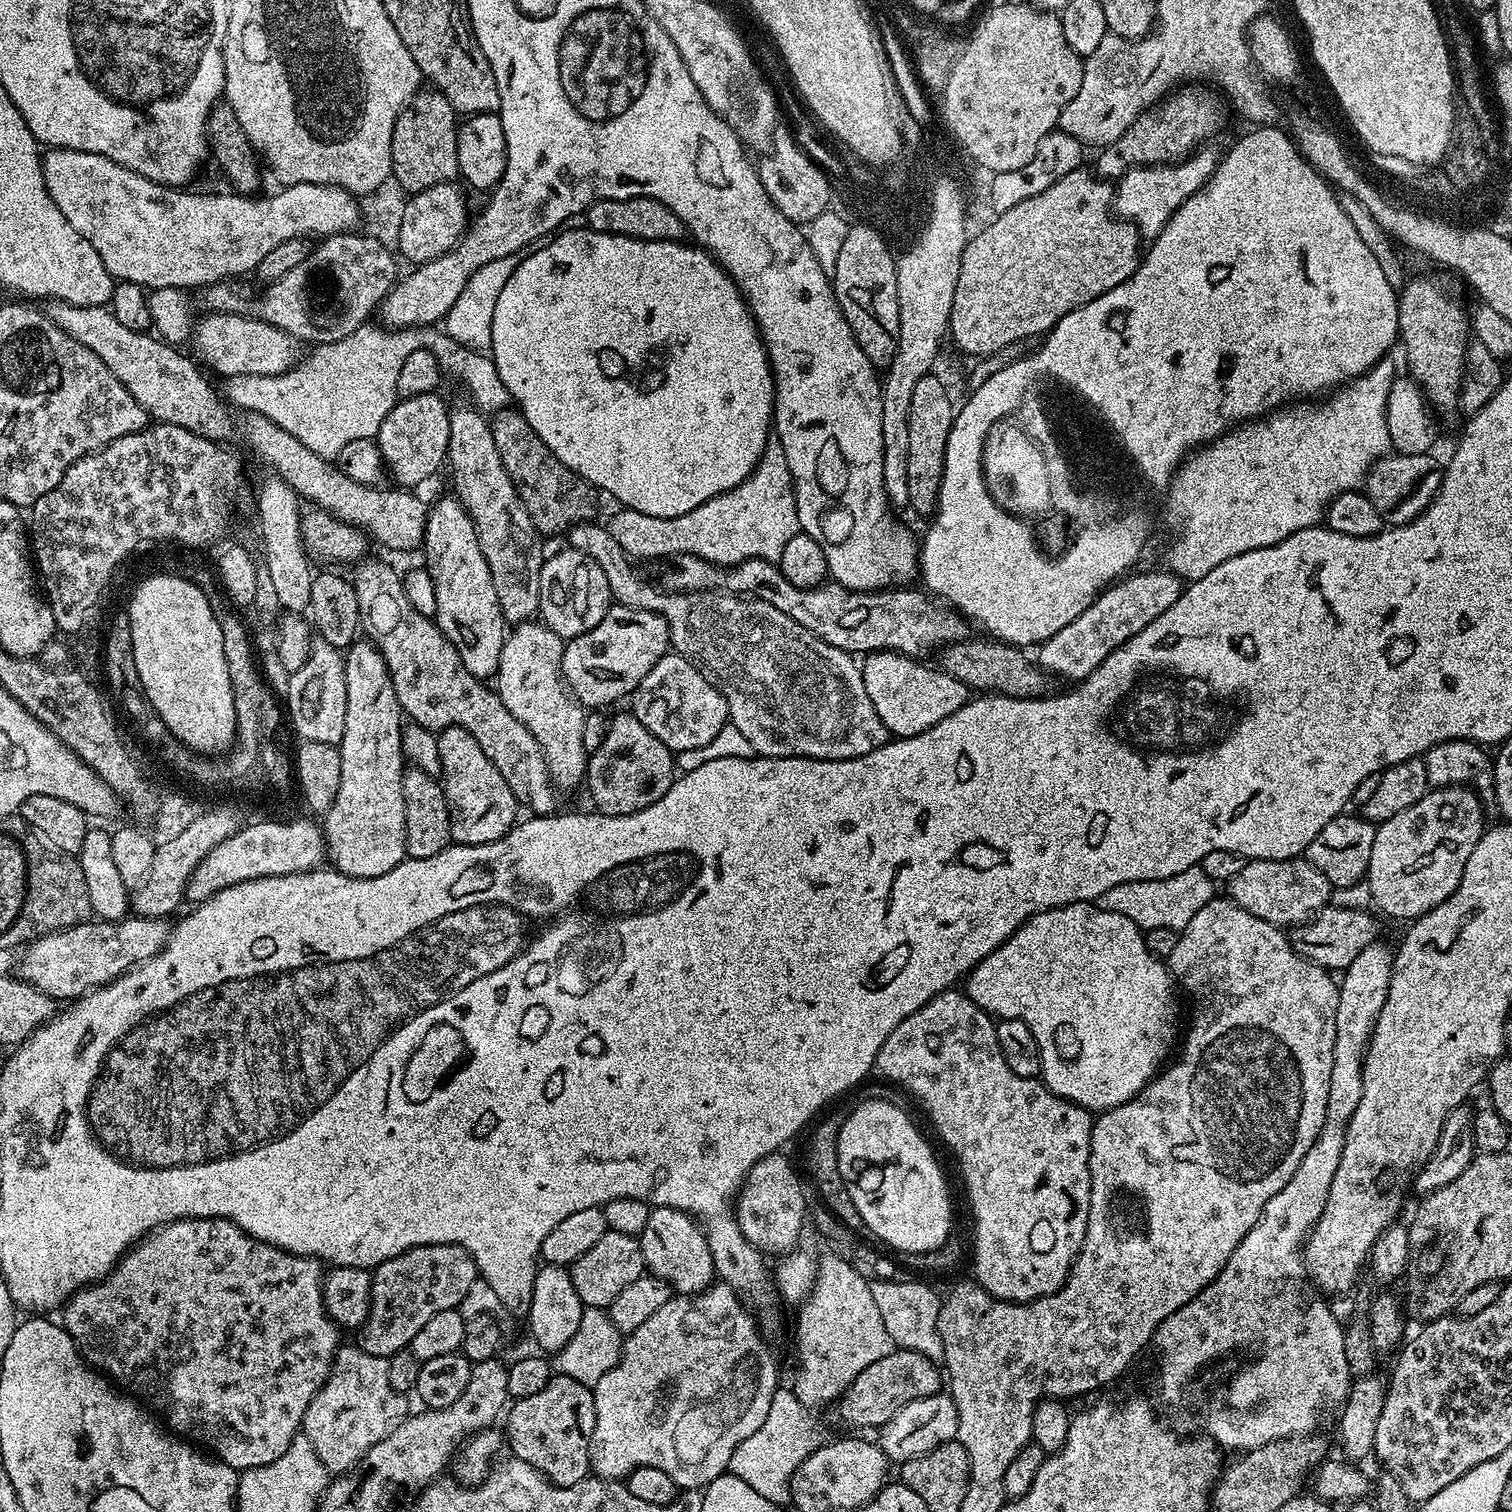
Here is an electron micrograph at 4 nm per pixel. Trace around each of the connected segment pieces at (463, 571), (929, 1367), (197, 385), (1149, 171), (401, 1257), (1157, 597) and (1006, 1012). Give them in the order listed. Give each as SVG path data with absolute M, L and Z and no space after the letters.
M448 494L429 507L423 552L422 564L434 582L434 594L438 598L434 617L436 625L450 646L458 650L458 658L462 658L462 666L466 666L470 674L481 678L495 677L502 658L506 621L502 606L498 606L498 594L494 594L490 566L486 566L482 546L478 546L474 522L455 495Z
M897 1347L886 1357L871 1362L866 1370L862 1370L854 1378L853 1384L838 1400L840 1416L852 1427L849 1429L872 1428L876 1430L881 1424L890 1422L890 1418L894 1418L894 1414L902 1410L902 1406L918 1398L935 1396L941 1388L942 1372L936 1362L912 1349Z
M48 300L46 306L50 322L70 334L74 342L82 342L86 350L94 350L94 354L110 366L110 374L114 374L114 378L118 378L118 382L134 394L134 402L138 402L138 406L142 406L153 421L182 426L217 442L228 442L224 440L235 434L236 420L228 413L229 405L222 399L221 393L219 396L211 384L200 376L197 361L183 356L179 347L165 343L148 332L129 330L118 322L118 318L114 318L107 307L83 308L61 300Z
M1201 146L1175 164L1145 164L1129 168L1119 177L1114 188L1114 212L1119 219L1129 220L1145 241L1155 240L1170 218L1204 183L1220 165L1222 156L1212 146Z
M457 1244L414 1246L371 1269L371 1274L370 1310L366 1322L358 1330L358 1347L366 1354L385 1358L405 1351L414 1334L418 1334L434 1314L459 1309L462 1298L466 1298L470 1286L474 1286L478 1278L474 1258Z
M1171 570L1164 572L1140 572L1137 576L1128 574L1123 577L1115 586L1109 586L1100 593L1100 597L1092 603L1089 608L1082 610L1070 626L1062 626L1058 634L1051 636L1039 645L1038 663L1045 672L1053 677L1061 676L1068 682L1079 682L1085 680L1118 646L1122 646L1138 630L1146 630L1158 614L1166 614L1174 602L1178 602L1182 591L1181 577Z
M1094 902L1068 904L1065 908L1047 908L1046 911L1030 917L1017 932L1010 938L1006 938L1006 942L1002 942L1002 946L998 946L998 950L994 950L986 959L978 962L978 966L966 977L966 985L968 984L966 994L989 1016L1000 1020L1021 1020L1026 1022L1026 1026L1030 1026L1030 1034L1034 1034L1034 1042L1038 1042L1040 1047L1042 1083L1047 1086L1053 1096L1059 1096L1062 1100L1068 1100L1072 1104L1087 1108L1093 1114L1106 1112L1114 1106L1122 1106L1126 1101L1134 1099L1151 1080L1156 1079L1162 1065L1169 1059L1167 1056L1172 1043L1175 1040L1177 1043L1178 1040L1178 1032L1176 1036L1176 992L1178 993L1178 988L1168 970L1167 963L1161 957L1159 960L1148 949L1144 936L1142 929L1134 922L1130 922L1130 918L1122 914L1114 914L1110 910L1102 910Z

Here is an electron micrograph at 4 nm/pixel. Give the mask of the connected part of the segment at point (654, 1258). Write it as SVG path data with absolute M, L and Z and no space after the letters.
M653 1207L646 1218L645 1228L639 1232L644 1267L651 1275L667 1282L673 1293L690 1296L711 1288L717 1279L714 1258L710 1254L708 1237L703 1227L681 1208Z

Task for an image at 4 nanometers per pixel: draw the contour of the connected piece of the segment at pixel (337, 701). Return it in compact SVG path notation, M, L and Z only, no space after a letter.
M316 638L312 641L310 658L306 658L306 666L302 670L291 673L288 679L288 704L286 700L286 716L292 719L301 741L326 742L339 745L342 734L346 730L346 674L344 673L344 656L341 649L330 646L330 642Z

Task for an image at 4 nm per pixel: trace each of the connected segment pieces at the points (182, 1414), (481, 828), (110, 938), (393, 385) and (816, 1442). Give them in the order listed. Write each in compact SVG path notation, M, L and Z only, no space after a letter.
M218 1218L171 1220L169 1224L163 1224L161 1228L155 1228L153 1232L137 1240L103 1280L89 1284L68 1297L62 1308L62 1313L64 1312L62 1326L71 1334L81 1356L91 1367L99 1370L105 1377L111 1378L121 1389L127 1390L145 1405L153 1404L164 1415L163 1423L175 1435L203 1446L215 1459L232 1468L237 1470L257 1468L266 1466L282 1458L282 1454L286 1454L290 1442L295 1440L301 1431L306 1406L310 1406L314 1394L318 1394L318 1390L326 1382L326 1378L332 1372L336 1354L342 1347L341 1329L329 1318L327 1310L324 1309L325 1275L321 1261L314 1260L310 1256L295 1256L293 1252L287 1252L278 1246L270 1246L243 1232L232 1220Z
M461 728L439 729L437 744L443 768L444 797L452 819L452 840L458 844L489 844L502 839L517 823L518 805L514 798L514 790L510 790L510 786L506 786L506 778L502 778L498 766L494 766L494 762L490 762L490 758L486 758L486 750L482 750L482 746L478 746L474 734Z
M129 915L123 920L93 919L75 924L61 932L47 932L23 949L19 979L42 990L53 1001L71 1002L93 988L106 984L129 972L131 968L156 956L164 948L170 931L169 921L154 916Z
M369 322L363 324L358 331L350 334L346 338L342 338L338 342L330 342L329 344L322 344L311 349L312 353L305 355L289 372L283 372L277 376L263 376L262 374L238 374L237 376L227 377L226 384L228 384L228 396L226 392L226 400L229 405L235 406L237 409L245 412L257 412L266 418L270 418L270 422L274 422L278 426L282 426L282 430L286 430L286 434L292 434L294 438L298 438L298 442L302 442L302 446L306 446L310 450L314 450L314 454L325 458L335 458L342 450L342 446L346 446L355 440L372 440L378 434L378 430L382 426L382 422L386 422L386 414L390 414L390 410L396 405L398 399L398 373L402 370L402 362L406 362L406 358L410 358L410 354L419 348L426 348L429 346L437 346L436 344L449 343L448 333L443 330L437 330L432 326L425 326L423 328L397 328L395 330L378 326L375 328L375 323Z
M777 1387L766 1422L762 1422L762 1426L734 1450L734 1458L728 1463L731 1475L742 1478L742 1482L758 1490L762 1498L770 1498L770 1502L781 1506L789 1503L792 1479L798 1466L802 1466L805 1458L822 1443L820 1428L811 1416L810 1408L798 1400L791 1387L784 1387Z

